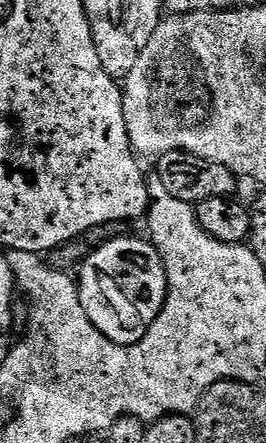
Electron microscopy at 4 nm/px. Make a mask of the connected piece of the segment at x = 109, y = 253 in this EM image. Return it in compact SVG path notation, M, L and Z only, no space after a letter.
M122 235L119 239L108 240L103 247L96 248L87 257L82 272L77 272L76 282L84 313L104 338L121 346L131 346L140 341L140 337L144 337L146 330L156 321L166 300L166 267L162 264L158 248L146 237L129 239Z

